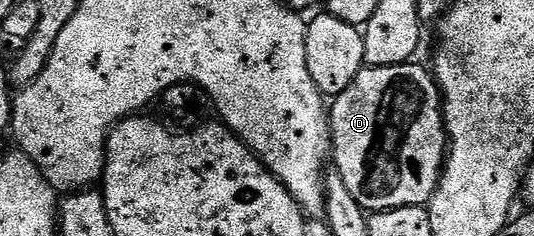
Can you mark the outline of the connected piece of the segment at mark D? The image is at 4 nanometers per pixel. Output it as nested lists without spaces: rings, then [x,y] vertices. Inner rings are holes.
[[[415,65],[386,66],[385,68],[367,66],[359,71],[359,74],[353,80],[353,84],[349,84],[349,88],[345,88],[345,92],[334,95],[332,102],[335,103],[330,103],[329,106],[334,169],[341,176],[341,180],[345,180],[345,188],[349,188],[353,200],[357,200],[357,204],[361,204],[361,208],[368,212],[396,210],[406,206],[427,206],[439,186],[440,176],[443,175],[443,163],[447,161],[447,148],[449,145],[447,128],[443,125],[443,95],[439,89],[439,83],[435,81],[434,73],[428,67],[426,70],[423,66]]]

